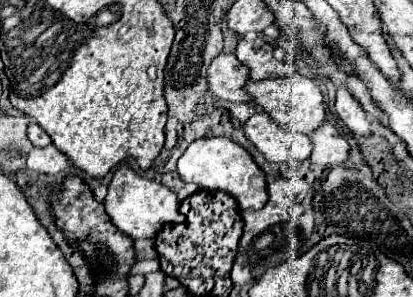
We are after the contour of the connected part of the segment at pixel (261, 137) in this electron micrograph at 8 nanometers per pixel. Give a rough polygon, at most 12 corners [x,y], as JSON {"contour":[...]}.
{"contour":[[267,113],[245,123],[245,135],[271,163],[309,159],[307,135],[285,131]]}

